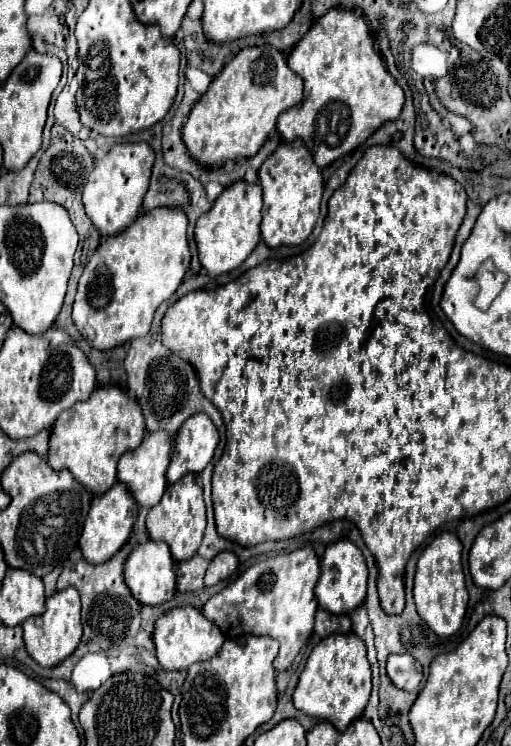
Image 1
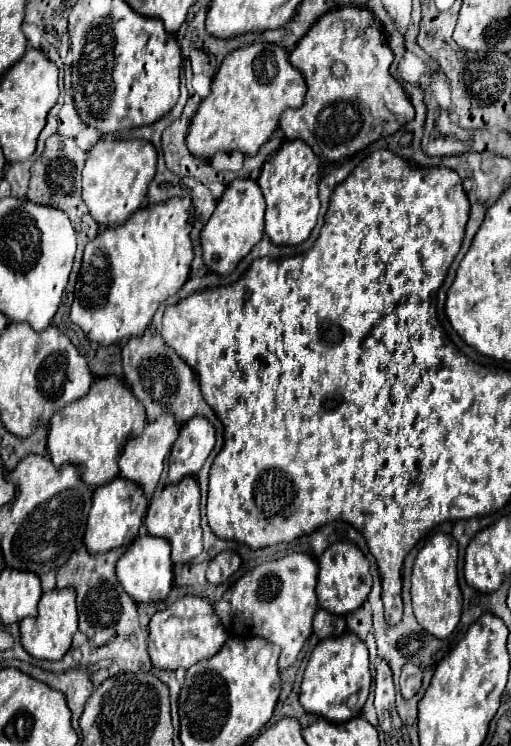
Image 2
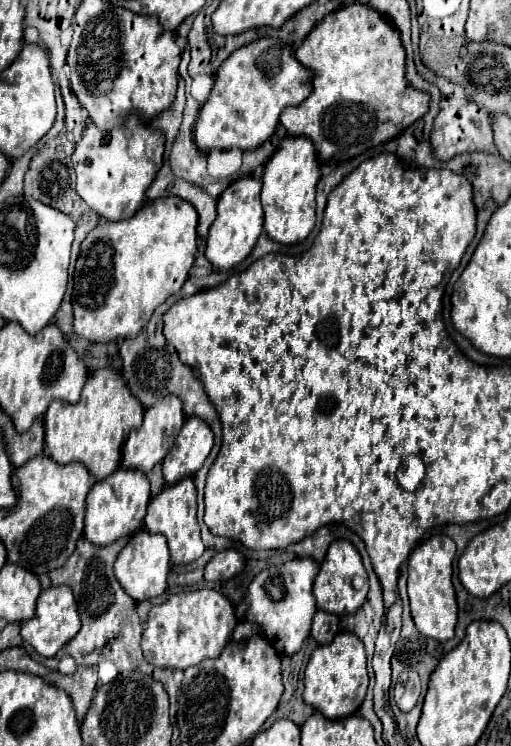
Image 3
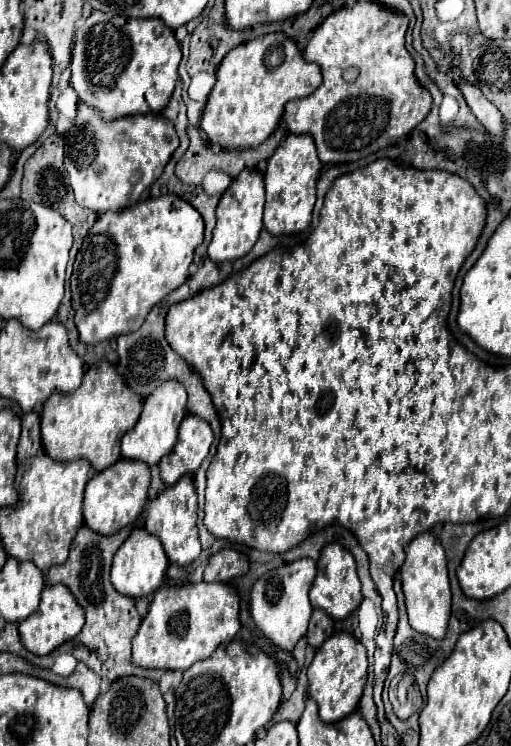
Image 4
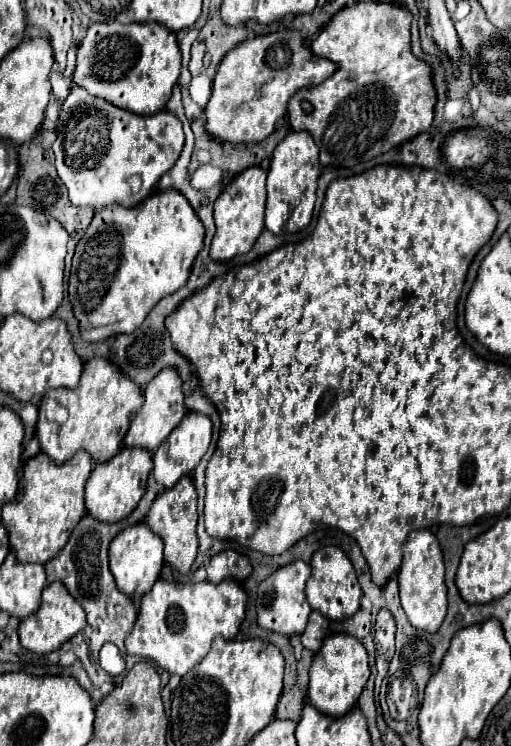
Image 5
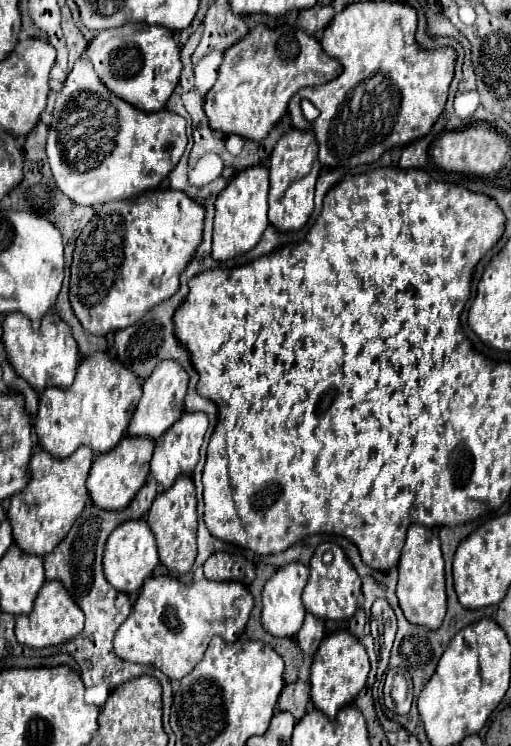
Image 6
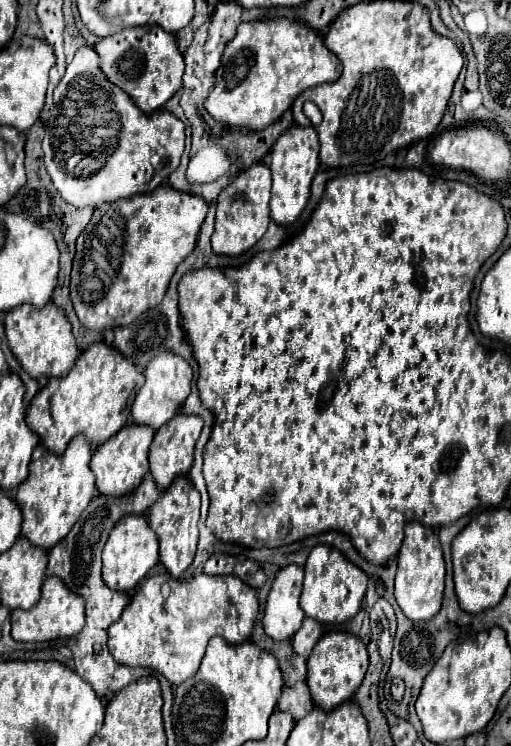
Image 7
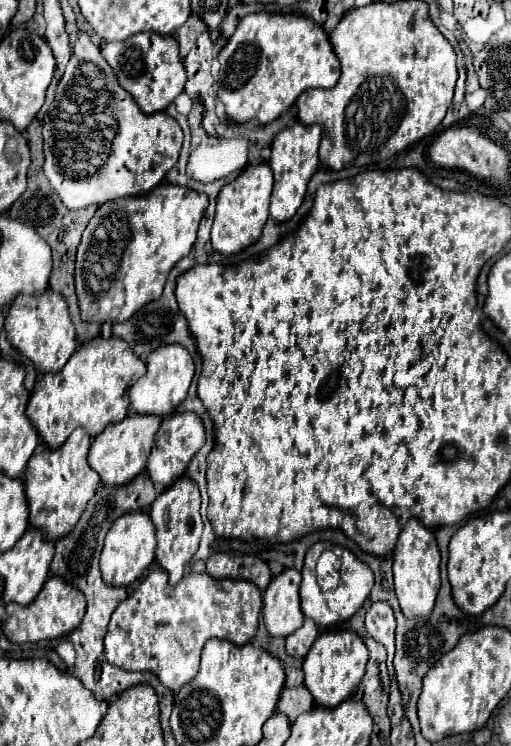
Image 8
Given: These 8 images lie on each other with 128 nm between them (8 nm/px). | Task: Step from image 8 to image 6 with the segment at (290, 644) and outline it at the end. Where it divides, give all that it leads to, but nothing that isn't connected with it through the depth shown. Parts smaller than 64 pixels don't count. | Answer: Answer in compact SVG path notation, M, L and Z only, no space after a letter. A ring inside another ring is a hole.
M306 614L304 626L296 638L298 638L298 646L304 654L310 654L310 656L316 654L322 638L324 638L324 620L316 618L314 614Z

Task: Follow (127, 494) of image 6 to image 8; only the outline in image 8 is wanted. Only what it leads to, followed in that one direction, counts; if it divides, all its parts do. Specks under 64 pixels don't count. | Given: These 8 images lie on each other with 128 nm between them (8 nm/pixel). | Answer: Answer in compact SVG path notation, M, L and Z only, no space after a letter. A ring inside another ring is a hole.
M128 414L122 422L110 424L108 430L104 430L102 434L96 436L96 440L90 448L90 454L88 454L88 462L98 472L104 486L124 486L124 484L132 482L132 478L136 478L136 474L146 470L146 458L150 454L154 434L156 434L160 422L162 422L162 418L158 418L158 416Z

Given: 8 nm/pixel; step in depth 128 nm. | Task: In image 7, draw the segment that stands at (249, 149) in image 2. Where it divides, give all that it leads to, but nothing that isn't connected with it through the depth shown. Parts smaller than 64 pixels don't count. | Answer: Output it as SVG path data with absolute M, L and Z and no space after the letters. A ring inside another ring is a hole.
M286 18L244 22L238 26L236 38L228 42L224 50L224 58L220 62L220 68L216 70L216 84L210 96L206 98L204 108L214 120L222 122L228 128L264 130L266 126L274 124L292 106L296 96L302 94L306 88L312 88L324 82L336 82L340 74L342 74L342 66L336 54L332 54L324 46L324 38L312 28L308 28L306 24L290 22Z

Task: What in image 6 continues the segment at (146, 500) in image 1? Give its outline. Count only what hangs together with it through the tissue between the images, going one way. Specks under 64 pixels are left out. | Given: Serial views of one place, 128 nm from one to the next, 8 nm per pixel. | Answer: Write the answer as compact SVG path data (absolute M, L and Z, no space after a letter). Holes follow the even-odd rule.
M172 360L160 362L154 372L150 374L148 380L144 380L144 392L142 398L136 406L136 412L130 420L128 426L128 436L138 436L138 438L160 438L184 412L184 396L186 396L186 386L188 386L188 374L186 370Z

